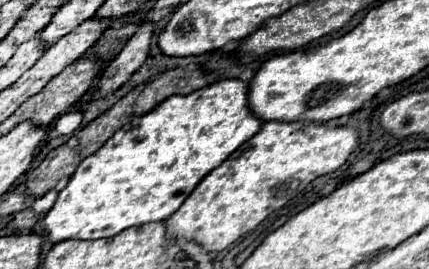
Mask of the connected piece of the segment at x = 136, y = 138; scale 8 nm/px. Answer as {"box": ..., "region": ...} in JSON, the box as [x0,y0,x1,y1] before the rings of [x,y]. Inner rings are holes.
{"box":[44,79,264,243],"region":[[[224,79],[210,87],[190,93],[188,97],[168,97],[160,107],[136,121],[128,123],[124,129],[116,131],[94,155],[86,157],[66,189],[60,191],[54,207],[44,217],[44,231],[52,243],[66,239],[102,239],[114,237],[120,231],[144,225],[150,221],[164,221],[184,199],[194,191],[194,187],[222,161],[226,161],[242,143],[252,139],[264,125],[248,107],[248,83],[240,79]]]}

